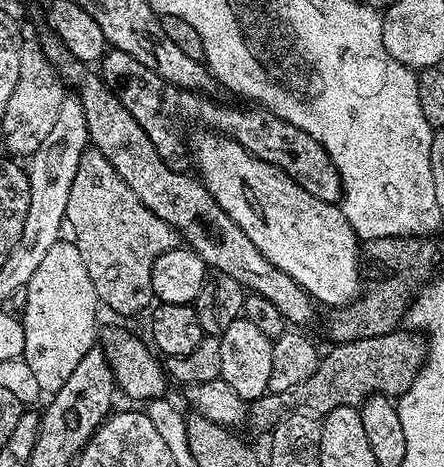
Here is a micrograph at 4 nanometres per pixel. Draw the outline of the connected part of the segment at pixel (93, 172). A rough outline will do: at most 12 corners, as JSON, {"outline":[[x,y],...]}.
{"outline":[[85,150],[65,215],[99,304],[147,310],[170,228]]}

